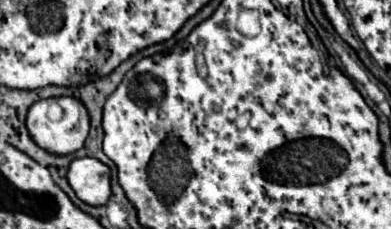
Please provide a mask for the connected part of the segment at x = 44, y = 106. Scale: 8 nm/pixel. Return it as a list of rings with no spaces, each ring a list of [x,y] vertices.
[[[56,97],[56,99],[44,99],[44,101],[34,103],[26,115],[26,127],[28,127],[28,133],[32,135],[32,141],[40,149],[44,149],[52,155],[64,157],[64,155],[78,151],[84,145],[84,141],[88,137],[90,119],[88,119],[88,111],[84,109],[84,105],[78,99]]]

